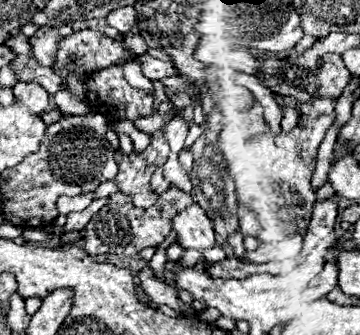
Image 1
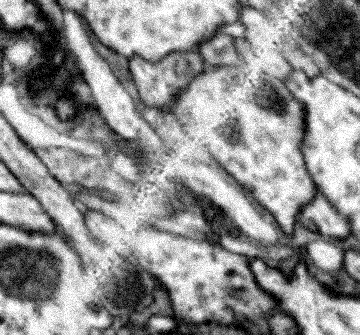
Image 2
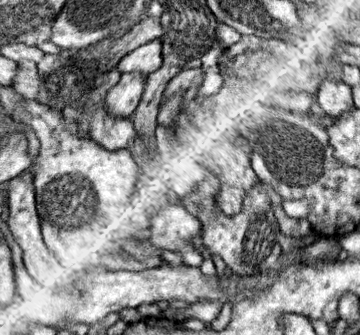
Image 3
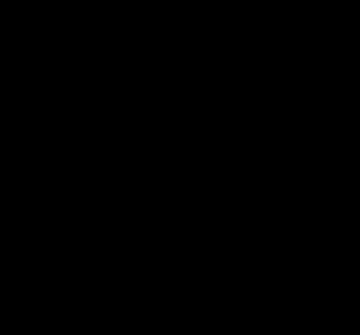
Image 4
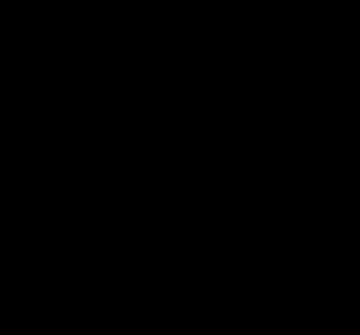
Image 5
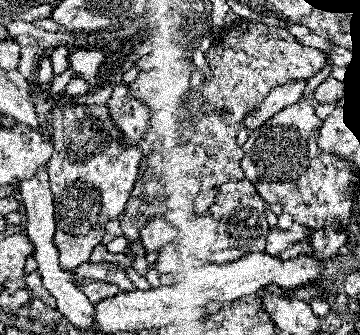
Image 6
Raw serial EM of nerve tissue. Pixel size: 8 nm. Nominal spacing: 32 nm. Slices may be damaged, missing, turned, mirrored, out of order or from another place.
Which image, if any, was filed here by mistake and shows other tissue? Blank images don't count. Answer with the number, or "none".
2

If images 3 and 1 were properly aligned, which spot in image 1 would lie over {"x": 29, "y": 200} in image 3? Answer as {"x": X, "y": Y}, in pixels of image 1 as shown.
{"x": 317, "y": 216}

